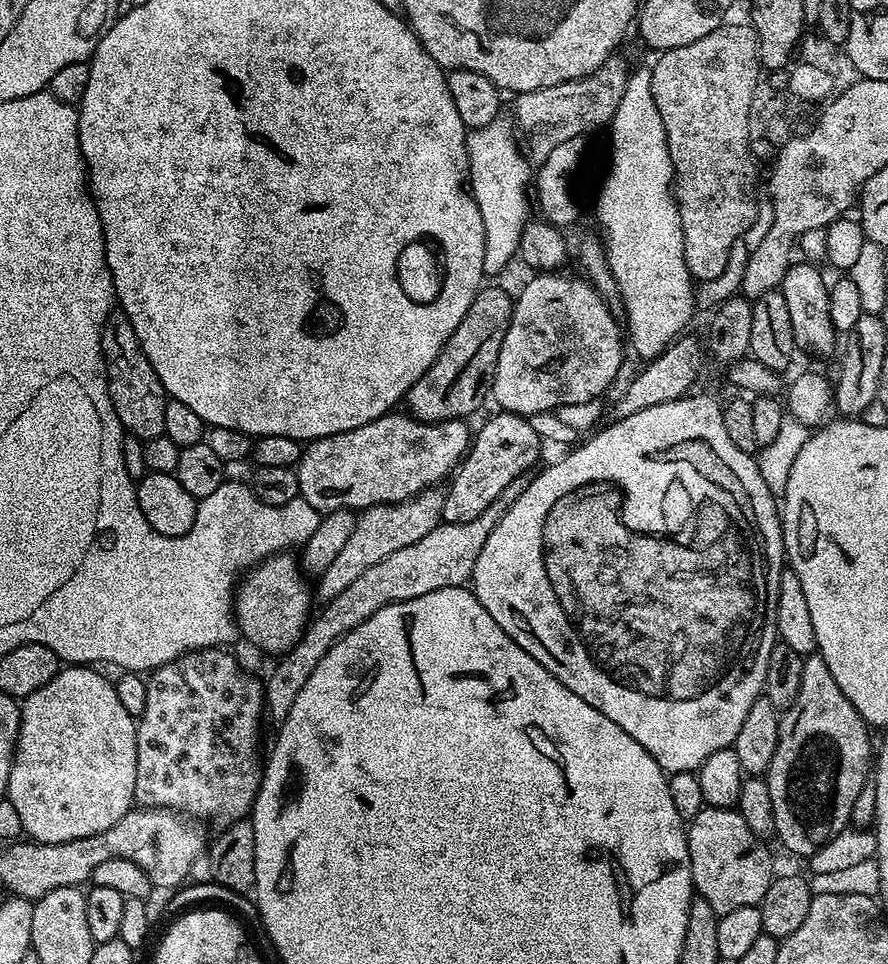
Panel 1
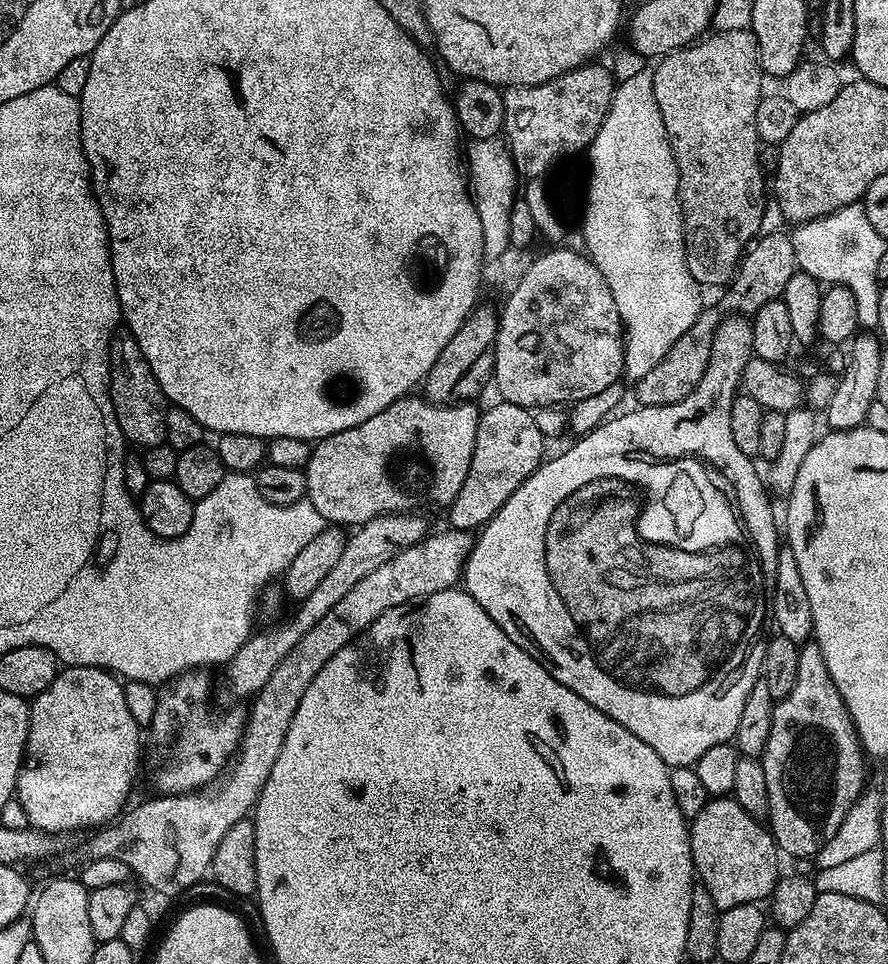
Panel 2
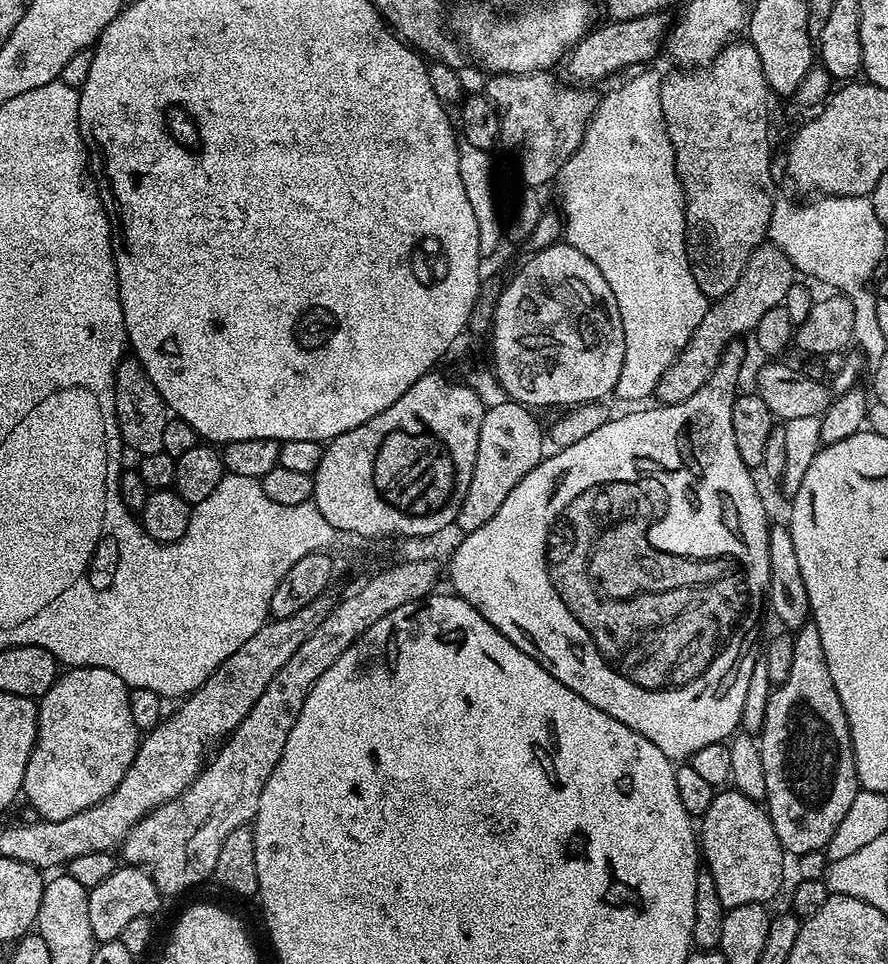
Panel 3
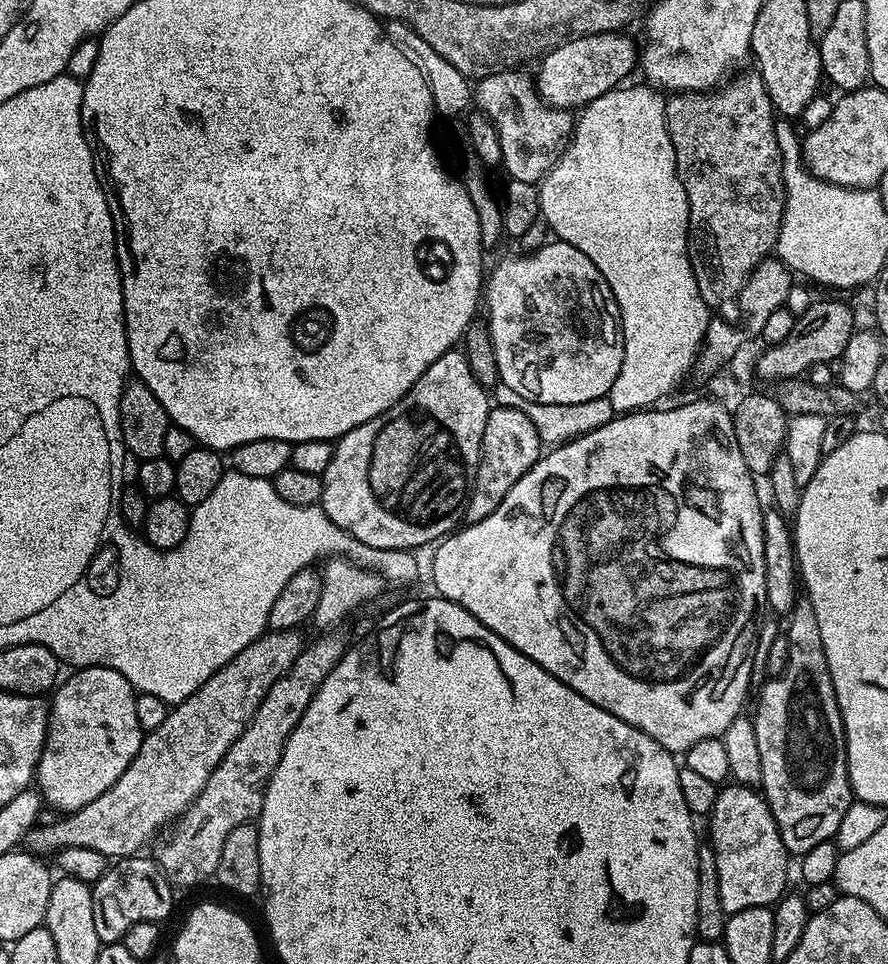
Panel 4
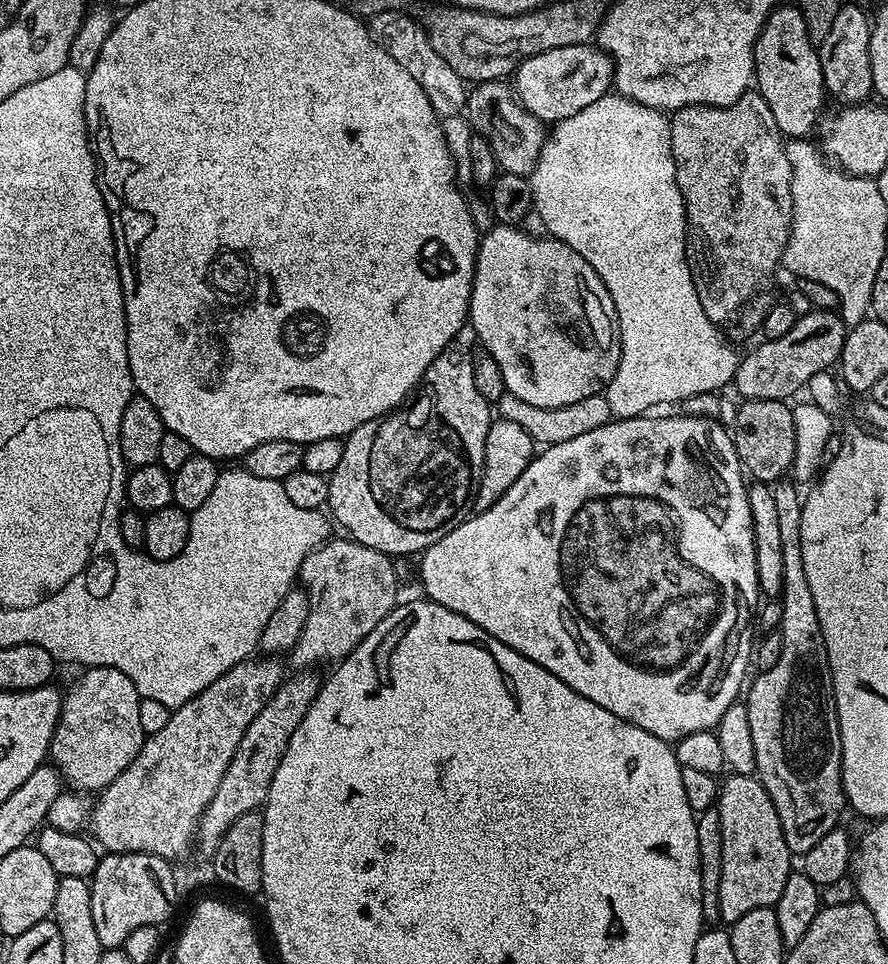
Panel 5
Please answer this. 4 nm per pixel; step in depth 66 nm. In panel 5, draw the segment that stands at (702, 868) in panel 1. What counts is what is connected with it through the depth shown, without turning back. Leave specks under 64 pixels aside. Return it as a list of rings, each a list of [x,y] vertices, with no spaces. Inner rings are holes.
[[[725,775],[720,785],[718,807],[722,822],[720,920],[731,926],[742,914],[750,914],[750,910],[776,905],[782,886],[786,886],[786,878],[794,870],[794,856],[786,846],[778,810],[774,802],[770,802],[764,783],[755,775]]]

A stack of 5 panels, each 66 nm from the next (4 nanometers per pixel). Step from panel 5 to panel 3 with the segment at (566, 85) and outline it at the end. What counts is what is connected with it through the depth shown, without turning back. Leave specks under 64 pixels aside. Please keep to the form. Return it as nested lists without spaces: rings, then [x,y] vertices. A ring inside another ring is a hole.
[[[663,11],[651,12],[642,18],[629,20],[612,20],[601,26],[593,27],[592,31],[579,40],[568,53],[569,81],[580,86],[596,86],[599,80],[620,72],[623,68],[635,69],[644,66],[647,60],[655,58],[666,44],[666,37],[670,31],[670,20],[667,20]],[[635,64],[640,64],[636,65]]]

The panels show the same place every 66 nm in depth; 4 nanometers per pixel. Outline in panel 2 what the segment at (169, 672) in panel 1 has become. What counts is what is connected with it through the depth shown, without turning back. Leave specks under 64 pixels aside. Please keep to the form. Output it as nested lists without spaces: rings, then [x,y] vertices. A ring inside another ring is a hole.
[[[204,670],[184,672],[168,681],[156,693],[158,706],[154,706],[150,731],[152,744],[156,747],[156,769],[152,772],[152,780],[156,783],[157,793],[180,796],[183,792],[194,792],[208,787],[228,767],[240,746],[240,740],[244,737],[246,716],[243,711],[232,708],[229,712],[215,712],[214,709],[208,708],[208,695],[212,692],[211,686],[208,685],[208,675]]]

